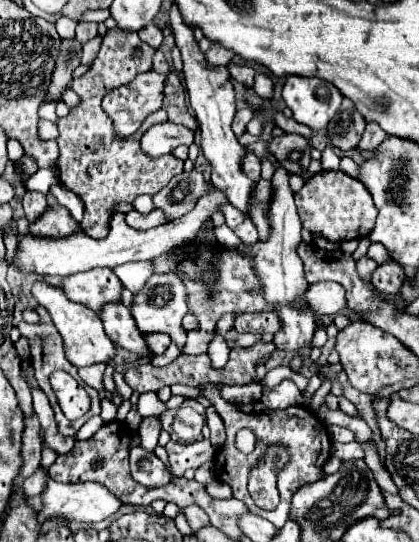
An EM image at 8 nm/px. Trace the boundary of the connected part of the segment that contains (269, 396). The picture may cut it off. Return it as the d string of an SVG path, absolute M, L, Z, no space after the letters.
M285 380L273 390L263 390L261 402L269 410L283 410L289 406L299 406L301 404L301 390L295 386L293 380Z

